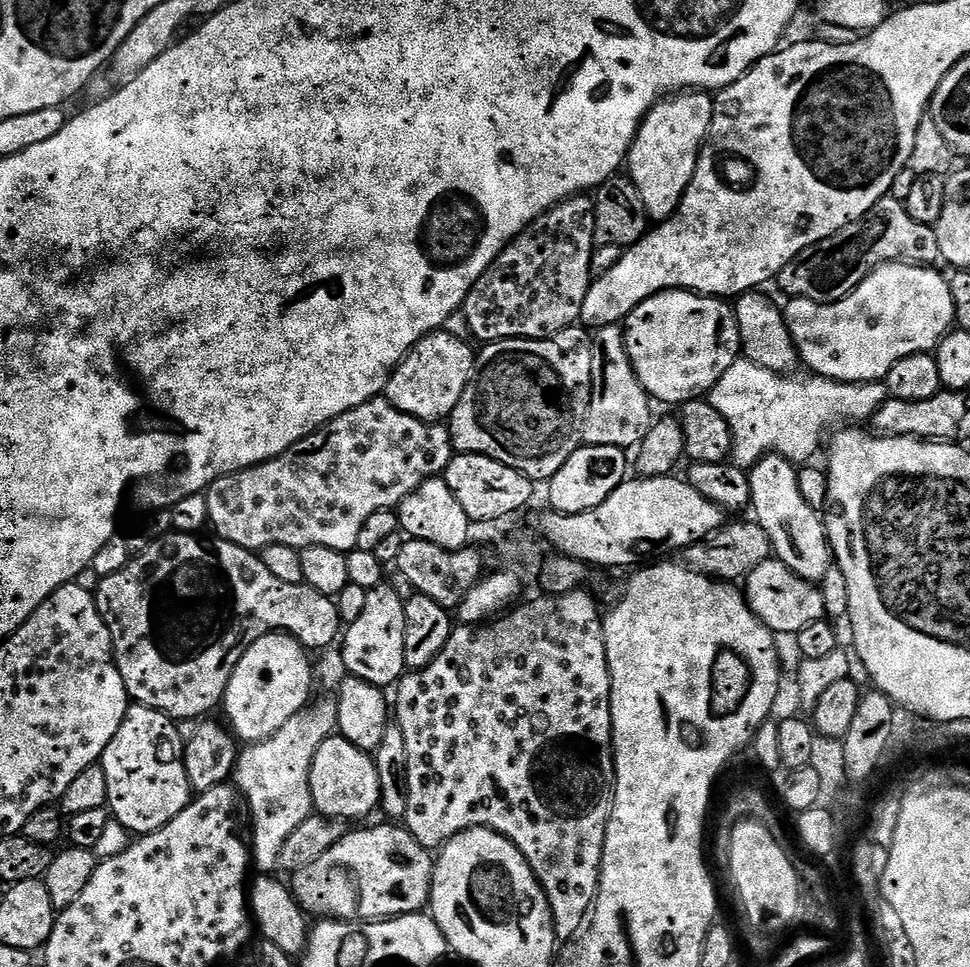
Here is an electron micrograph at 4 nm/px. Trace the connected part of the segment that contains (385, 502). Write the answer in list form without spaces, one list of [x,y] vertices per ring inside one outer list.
[[[377,398],[366,402],[362,406],[354,406],[354,410],[346,410],[338,418],[334,418],[329,424],[324,424],[316,432],[311,432],[306,438],[302,438],[293,448],[267,460],[261,464],[255,464],[253,468],[243,468],[240,472],[231,472],[220,476],[213,484],[208,485],[206,495],[208,498],[208,523],[211,531],[219,539],[226,542],[234,542],[234,546],[242,546],[248,552],[259,553],[266,546],[290,546],[294,549],[309,548],[310,546],[330,546],[330,550],[338,550],[345,554],[351,553],[356,548],[358,534],[370,514],[378,514],[395,509],[408,497],[422,482],[439,477],[448,469],[448,463],[452,460],[454,449],[452,446],[452,433],[443,423],[419,420],[405,412],[399,412],[386,398]]]

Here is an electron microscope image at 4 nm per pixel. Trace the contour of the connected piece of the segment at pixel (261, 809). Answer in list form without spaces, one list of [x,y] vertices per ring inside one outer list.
[[[318,700],[303,712],[294,714],[294,718],[290,718],[290,722],[286,722],[286,726],[282,726],[273,736],[260,740],[257,744],[248,744],[245,752],[243,749],[237,755],[234,784],[246,805],[247,815],[248,812],[252,815],[250,860],[257,873],[272,874],[277,871],[279,856],[286,840],[302,822],[314,815],[314,765],[318,746],[322,746],[322,742],[333,735],[336,728],[336,700]]]

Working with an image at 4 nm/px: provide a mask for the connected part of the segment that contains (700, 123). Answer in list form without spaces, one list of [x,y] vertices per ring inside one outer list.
[[[685,90],[661,100],[645,114],[636,131],[636,140],[628,151],[626,172],[638,194],[642,194],[642,206],[646,206],[649,221],[669,220],[678,210],[694,178],[700,148],[708,137],[713,103],[713,97],[707,91]]]

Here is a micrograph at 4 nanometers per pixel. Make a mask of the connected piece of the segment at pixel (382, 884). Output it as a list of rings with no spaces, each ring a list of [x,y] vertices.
[[[384,822],[388,824],[376,824],[373,828],[360,828],[357,832],[348,830],[345,835],[336,844],[330,846],[324,854],[316,862],[310,863],[304,869],[298,869],[290,880],[290,891],[296,897],[297,904],[304,909],[309,917],[315,918],[331,918],[334,920],[350,920],[353,922],[375,922],[377,920],[387,920],[398,916],[411,916],[413,914],[420,914],[429,907],[430,897],[432,894],[432,865],[434,863],[434,856],[429,849],[423,848],[422,845],[416,841],[407,828],[397,826],[395,823]]]

